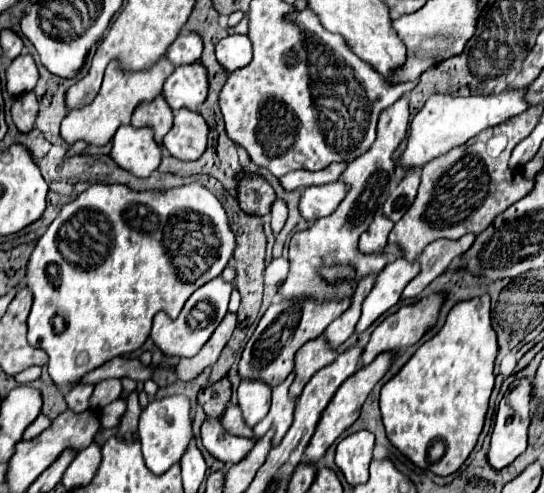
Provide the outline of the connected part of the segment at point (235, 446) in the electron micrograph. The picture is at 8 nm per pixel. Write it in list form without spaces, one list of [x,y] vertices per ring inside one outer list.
[[[205,419],[201,425],[201,443],[203,447],[221,463],[239,463],[253,447],[251,439],[229,435],[217,419]]]

